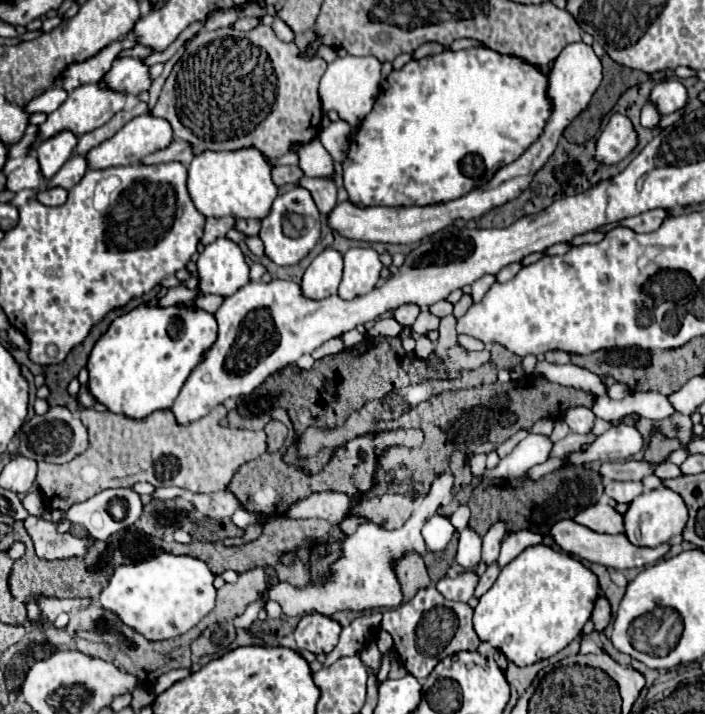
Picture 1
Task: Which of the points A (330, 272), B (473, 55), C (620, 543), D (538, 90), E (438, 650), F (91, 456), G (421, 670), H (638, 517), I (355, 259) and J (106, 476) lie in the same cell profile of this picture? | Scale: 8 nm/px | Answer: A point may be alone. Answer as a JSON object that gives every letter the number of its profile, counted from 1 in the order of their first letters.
{"A":1,"B":2,"C":3,"D":2,"E":4,"F":5,"G":4,"H":6,"I":7,"J":5}

